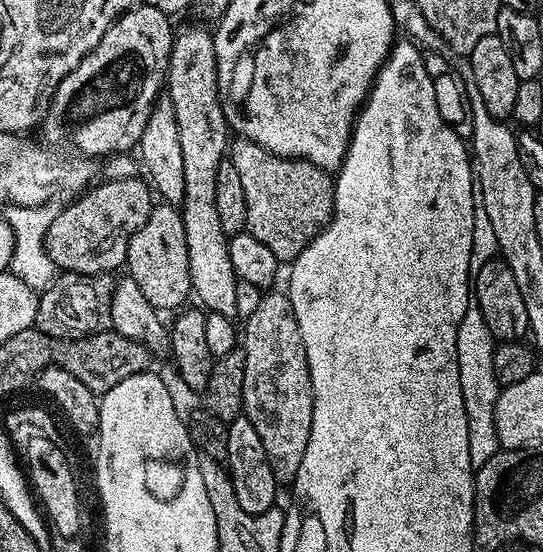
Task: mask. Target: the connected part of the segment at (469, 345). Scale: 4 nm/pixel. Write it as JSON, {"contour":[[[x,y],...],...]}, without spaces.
{"contour":[[[476,303],[466,304],[465,313],[457,319],[457,387],[463,391],[465,408],[465,445],[471,451],[474,470],[499,452],[495,431],[495,403],[499,392],[497,368],[493,366],[495,338]]]}

